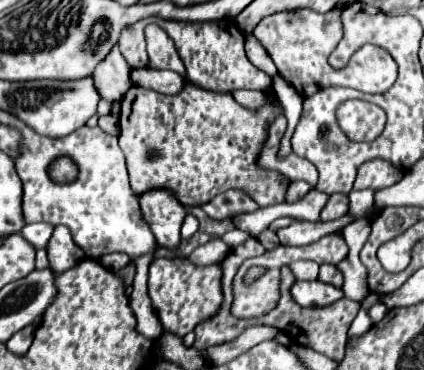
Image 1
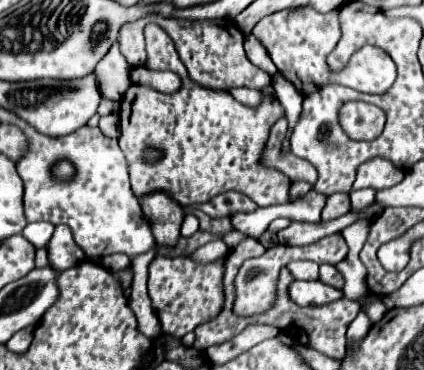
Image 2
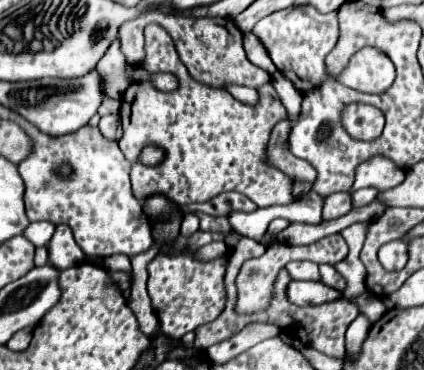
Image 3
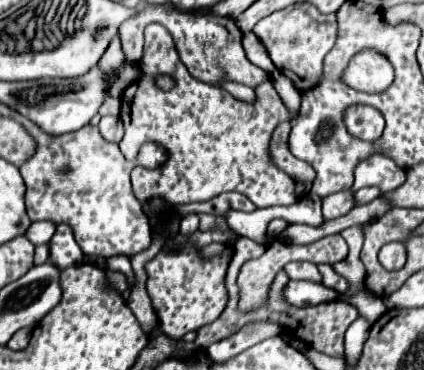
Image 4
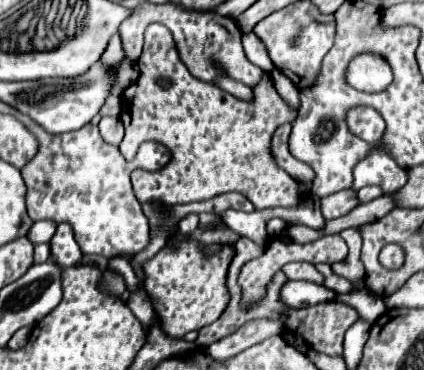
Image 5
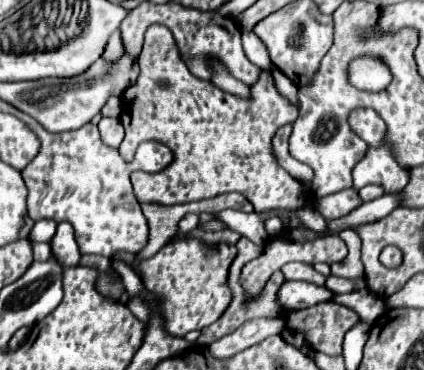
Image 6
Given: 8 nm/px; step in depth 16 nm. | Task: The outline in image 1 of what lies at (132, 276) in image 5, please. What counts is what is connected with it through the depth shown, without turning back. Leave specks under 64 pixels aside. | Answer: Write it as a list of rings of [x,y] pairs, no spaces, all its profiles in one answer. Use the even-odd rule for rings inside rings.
[[[116,252],[105,254],[101,257],[101,264],[111,268],[113,271],[119,271],[131,261],[127,254]]]

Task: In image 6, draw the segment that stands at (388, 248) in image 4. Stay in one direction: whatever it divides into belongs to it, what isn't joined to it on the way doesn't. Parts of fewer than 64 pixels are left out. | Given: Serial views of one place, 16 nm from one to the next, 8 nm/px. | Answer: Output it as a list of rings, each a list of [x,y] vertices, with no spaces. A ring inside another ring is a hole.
[[[386,246],[380,254],[380,262],[386,268],[398,268],[402,264],[402,250],[398,246]]]

